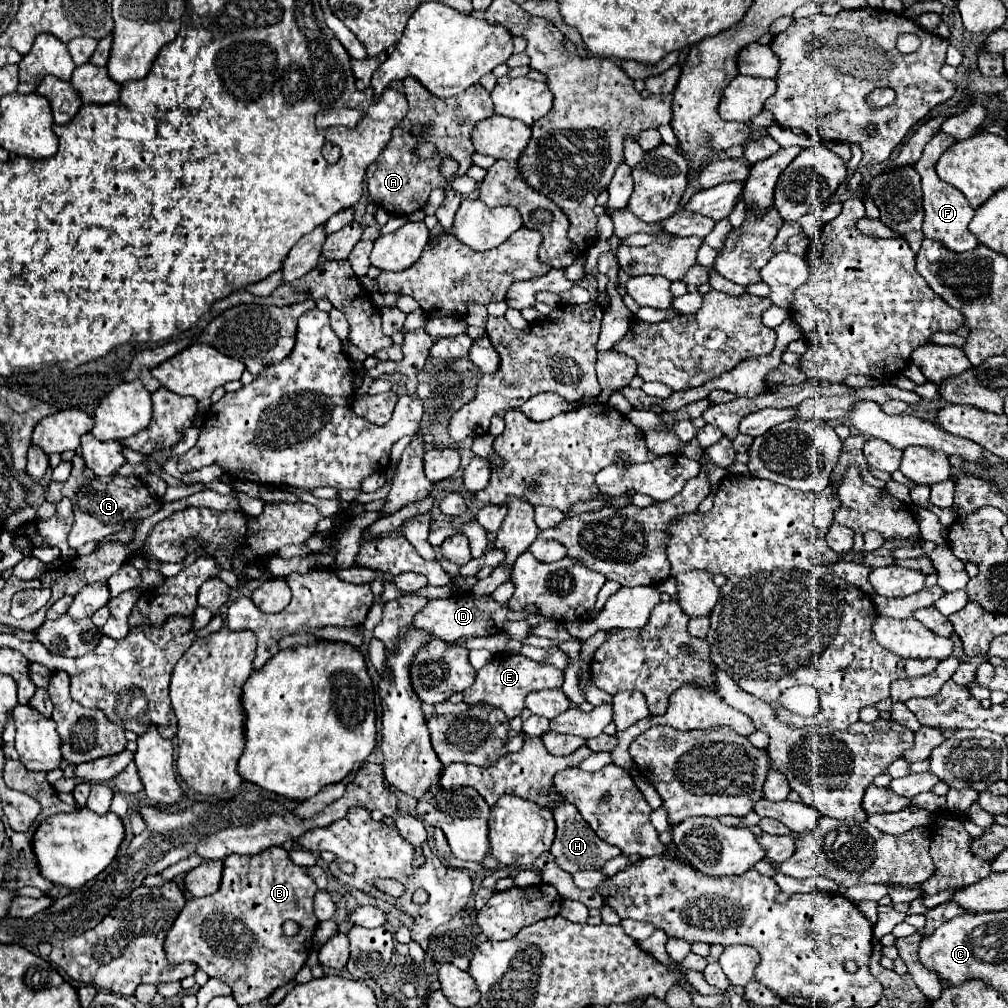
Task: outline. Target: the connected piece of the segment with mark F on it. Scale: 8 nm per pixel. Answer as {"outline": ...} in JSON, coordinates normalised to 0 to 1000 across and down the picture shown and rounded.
{"outline":[[[935,130],[931,134],[925,136],[925,140],[917,146],[915,156],[909,160],[909,170],[915,176],[915,189],[917,189],[917,235],[919,237],[929,237],[933,241],[937,241],[940,247],[954,251],[954,249],[962,249],[970,243],[970,237],[962,231],[960,221],[966,215],[966,207],[962,205],[960,197],[954,193],[954,189],[950,189],[948,186],[942,186],[940,182],[933,180],[929,174],[929,162],[935,156],[935,152],[946,142],[946,138],[942,134],[937,134]]]}

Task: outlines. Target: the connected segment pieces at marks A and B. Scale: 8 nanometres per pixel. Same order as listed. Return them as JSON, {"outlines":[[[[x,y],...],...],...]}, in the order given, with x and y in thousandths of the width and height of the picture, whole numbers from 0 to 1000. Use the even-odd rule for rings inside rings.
{"outlines":[[[[403,76],[399,82],[401,94],[405,98],[405,112],[391,128],[385,146],[379,150],[373,162],[363,168],[367,195],[387,213],[407,213],[409,209],[415,209],[425,201],[429,188],[433,186],[442,188],[446,184],[446,180],[437,176],[435,172],[437,160],[440,156],[450,156],[456,162],[454,172],[460,174],[468,166],[470,154],[466,132],[474,120],[490,114],[486,92],[476,82],[464,86],[460,92],[454,92],[446,98],[435,98],[433,94],[427,94],[427,90],[423,90],[423,86],[415,82],[415,78]],[[423,140],[429,140],[433,144],[435,148],[433,158],[417,158],[411,152],[411,148]]],[[[268,840],[256,848],[228,848],[222,852],[218,882],[208,890],[188,890],[185,900],[181,902],[181,908],[177,908],[177,912],[173,914],[171,924],[167,926],[163,936],[165,953],[169,957],[177,957],[183,953],[194,955],[206,969],[214,969],[226,975],[232,983],[230,989],[236,997],[260,993],[272,981],[290,973],[304,955],[310,943],[310,926],[315,918],[315,912],[312,908],[313,886],[315,880],[312,872],[308,872],[306,862],[290,856],[286,844],[280,840]],[[286,912],[298,918],[298,926],[294,930],[284,930],[280,926],[280,916]]]]}

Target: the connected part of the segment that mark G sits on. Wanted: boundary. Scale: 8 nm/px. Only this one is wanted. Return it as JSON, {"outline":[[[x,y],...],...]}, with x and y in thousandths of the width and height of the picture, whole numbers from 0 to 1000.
{"outline":[[[79,449],[71,455],[71,459],[73,459],[73,463],[71,463],[67,477],[63,477],[63,479],[52,477],[46,485],[48,497],[58,499],[62,493],[67,493],[73,501],[75,517],[67,531],[67,541],[71,545],[81,543],[85,537],[103,535],[105,531],[111,531],[113,527],[117,527],[117,523],[121,523],[121,519],[125,519],[125,515],[143,515],[143,513],[153,511],[161,503],[161,497],[157,497],[157,493],[153,493],[137,473],[113,473],[109,479],[99,479],[95,475],[81,473],[83,457],[81,457]]]}

